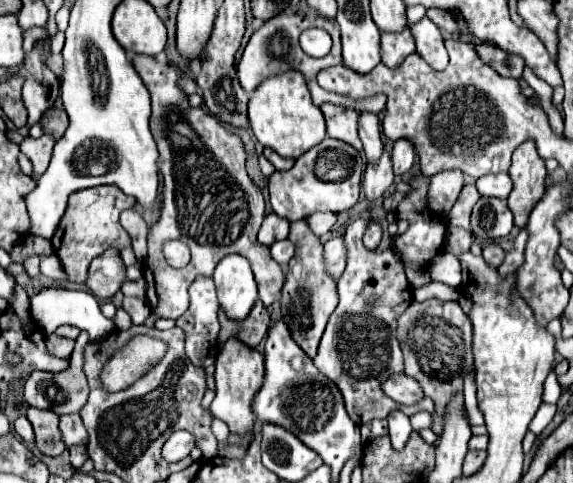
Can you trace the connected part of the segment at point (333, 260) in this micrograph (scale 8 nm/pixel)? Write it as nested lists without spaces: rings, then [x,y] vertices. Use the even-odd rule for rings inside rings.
[[[332,237],[324,243],[324,255],[326,255],[326,269],[328,275],[338,279],[344,273],[346,267],[346,245],[342,237]]]

